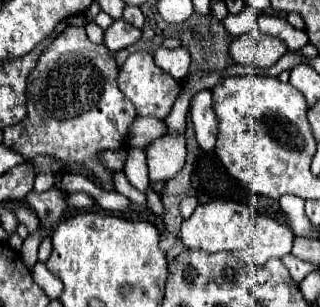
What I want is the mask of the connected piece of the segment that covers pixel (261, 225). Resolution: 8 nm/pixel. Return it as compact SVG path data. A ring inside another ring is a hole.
M258 216L254 220L254 242L248 248L248 262L262 266L270 258L286 256L294 246L294 232L272 218Z

